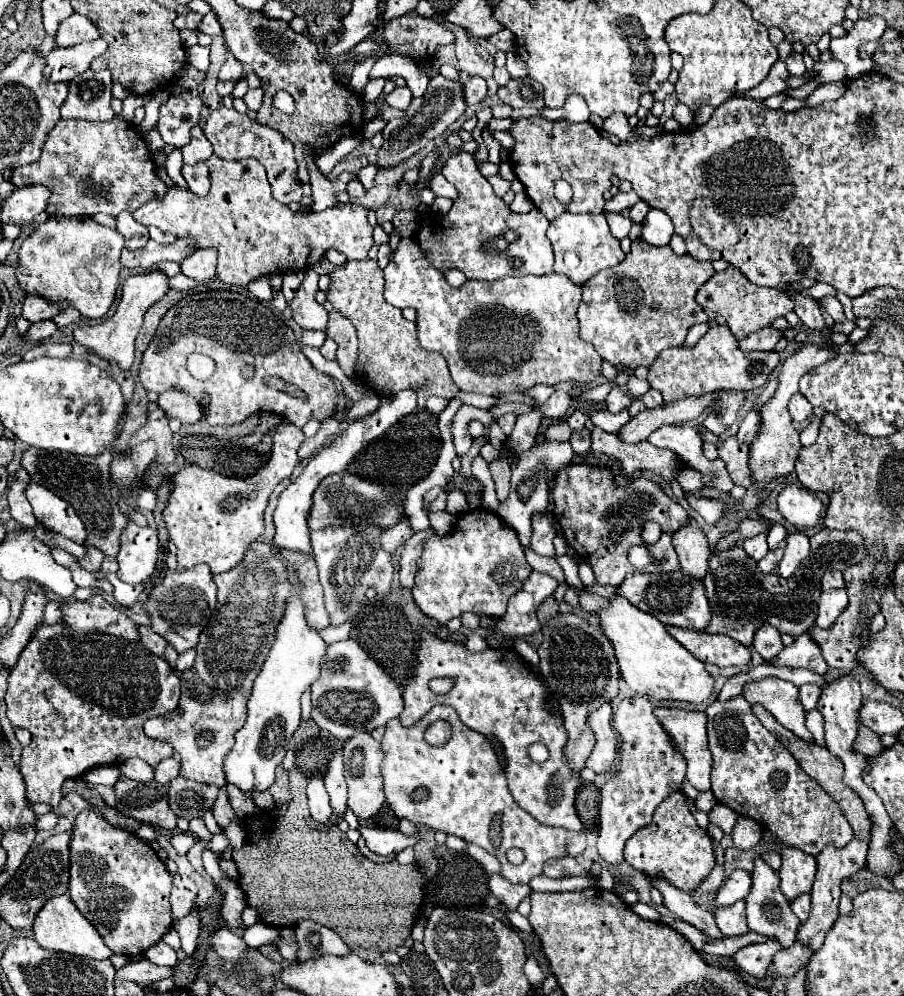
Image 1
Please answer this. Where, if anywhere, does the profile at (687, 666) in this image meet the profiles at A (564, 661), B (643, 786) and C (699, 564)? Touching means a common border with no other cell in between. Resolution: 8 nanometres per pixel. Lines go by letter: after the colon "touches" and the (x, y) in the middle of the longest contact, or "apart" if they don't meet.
A: touches (612, 646)
B: touches (642, 696)
C: apart

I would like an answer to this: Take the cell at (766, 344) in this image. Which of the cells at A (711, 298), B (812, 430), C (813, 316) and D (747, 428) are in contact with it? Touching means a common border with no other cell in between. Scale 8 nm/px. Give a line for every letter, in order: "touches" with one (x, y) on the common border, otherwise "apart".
A: touches (754, 331)
B: apart
C: apart
D: apart

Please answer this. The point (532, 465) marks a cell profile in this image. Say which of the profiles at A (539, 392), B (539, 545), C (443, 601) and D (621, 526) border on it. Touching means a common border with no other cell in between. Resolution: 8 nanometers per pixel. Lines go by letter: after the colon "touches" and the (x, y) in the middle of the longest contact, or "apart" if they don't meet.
A: apart
B: touches (531, 526)
C: touches (511, 528)
D: touches (560, 469)

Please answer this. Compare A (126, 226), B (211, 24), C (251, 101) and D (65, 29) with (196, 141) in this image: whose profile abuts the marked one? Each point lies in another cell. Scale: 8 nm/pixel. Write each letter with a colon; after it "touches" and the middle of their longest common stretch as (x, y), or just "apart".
A: apart
B: apart
C: apart
D: apart

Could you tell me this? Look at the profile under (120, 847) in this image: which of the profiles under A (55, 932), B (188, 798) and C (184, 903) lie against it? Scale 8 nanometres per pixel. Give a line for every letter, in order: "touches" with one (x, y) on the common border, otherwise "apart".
A: touches (90, 923)
B: apart
C: touches (169, 899)

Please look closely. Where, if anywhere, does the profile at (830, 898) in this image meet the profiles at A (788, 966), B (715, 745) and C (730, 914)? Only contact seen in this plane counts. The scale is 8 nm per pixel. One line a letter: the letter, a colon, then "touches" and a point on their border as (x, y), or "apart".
A: touches (805, 945)
B: touches (834, 846)
C: apart

